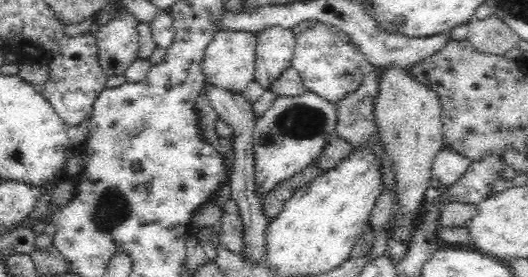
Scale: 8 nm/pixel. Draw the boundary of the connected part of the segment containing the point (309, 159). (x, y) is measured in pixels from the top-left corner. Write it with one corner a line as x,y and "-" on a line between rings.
309,89
303,95
277,96
272,107
255,119
252,129
257,190
269,191
312,165
323,146
335,137
337,122
336,104

